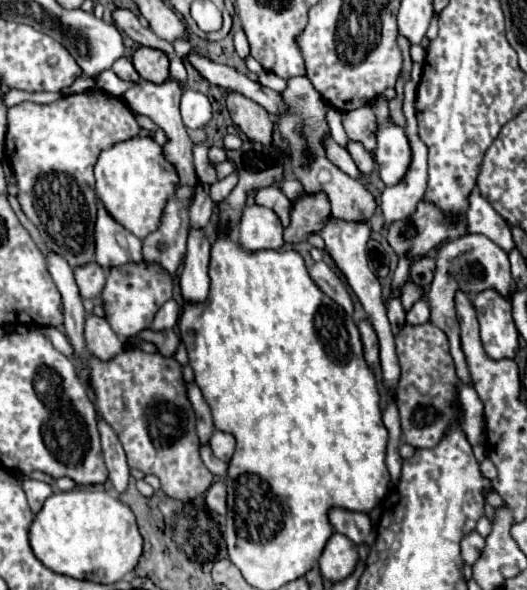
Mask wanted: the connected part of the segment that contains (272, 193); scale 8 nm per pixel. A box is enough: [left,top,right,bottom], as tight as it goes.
[255,186,291,226]

